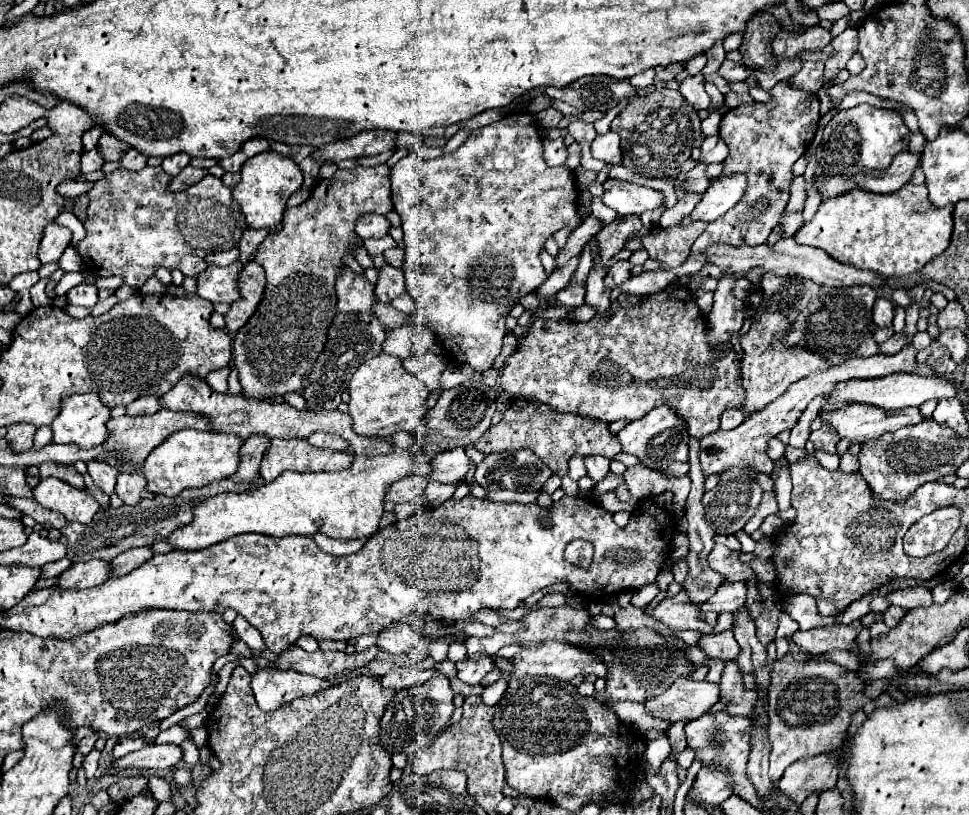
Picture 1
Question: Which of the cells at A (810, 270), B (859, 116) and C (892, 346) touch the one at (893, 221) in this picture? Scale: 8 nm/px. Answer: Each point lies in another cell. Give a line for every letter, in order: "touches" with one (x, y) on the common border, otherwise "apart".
A: touches (839, 261)
B: touches (840, 194)
C: apart

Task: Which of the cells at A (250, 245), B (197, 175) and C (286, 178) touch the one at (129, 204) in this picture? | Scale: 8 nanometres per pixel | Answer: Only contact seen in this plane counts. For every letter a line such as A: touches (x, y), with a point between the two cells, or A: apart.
A: touches (241, 237)
B: touches (186, 188)
C: touches (240, 207)

